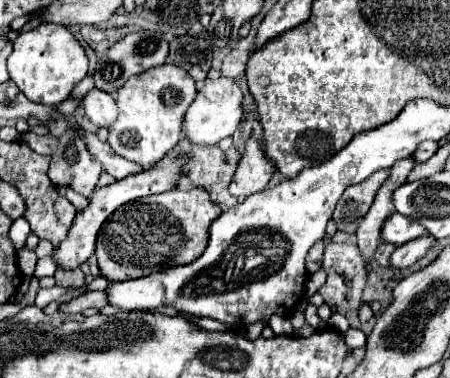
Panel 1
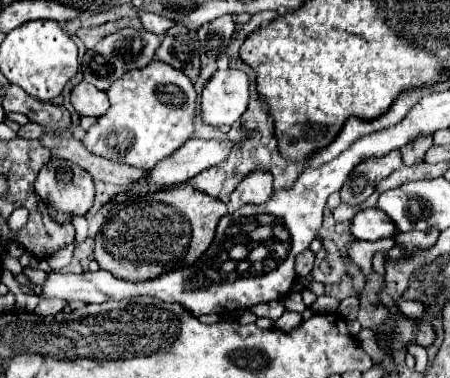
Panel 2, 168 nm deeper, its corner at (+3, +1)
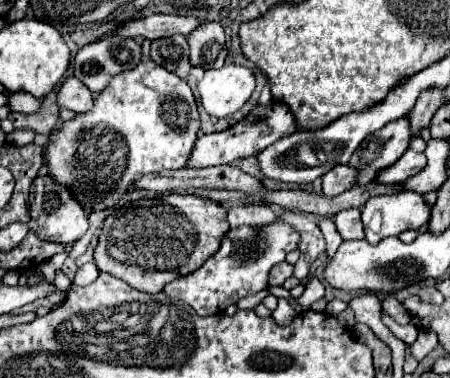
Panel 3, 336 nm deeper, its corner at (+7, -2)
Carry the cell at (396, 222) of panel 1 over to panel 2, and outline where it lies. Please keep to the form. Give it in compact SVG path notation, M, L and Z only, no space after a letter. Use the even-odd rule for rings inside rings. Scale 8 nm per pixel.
M371 207L351 219L351 233L355 239L379 241L383 237L395 235L397 229L393 229L393 223L389 221L389 217L385 217L385 213L381 213L381 209Z

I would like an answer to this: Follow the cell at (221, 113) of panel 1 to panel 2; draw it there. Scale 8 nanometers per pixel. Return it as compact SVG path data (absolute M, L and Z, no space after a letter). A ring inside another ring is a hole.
M215 71L203 85L201 117L209 125L235 123L249 105L249 77L243 71Z

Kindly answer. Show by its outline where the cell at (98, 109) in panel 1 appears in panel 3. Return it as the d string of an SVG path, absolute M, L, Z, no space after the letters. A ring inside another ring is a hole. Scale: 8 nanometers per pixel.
M67 78L57 94L57 102L61 108L73 110L75 114L83 114L93 108L93 94L81 80Z

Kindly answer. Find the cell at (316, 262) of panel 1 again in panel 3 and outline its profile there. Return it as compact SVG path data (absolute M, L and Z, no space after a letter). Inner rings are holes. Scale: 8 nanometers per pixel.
M281 262L281 264L277 264L277 266L271 270L271 274L269 274L269 284L273 284L273 286L283 286L283 282L285 282L289 276L293 276L293 266L291 266L289 262Z

